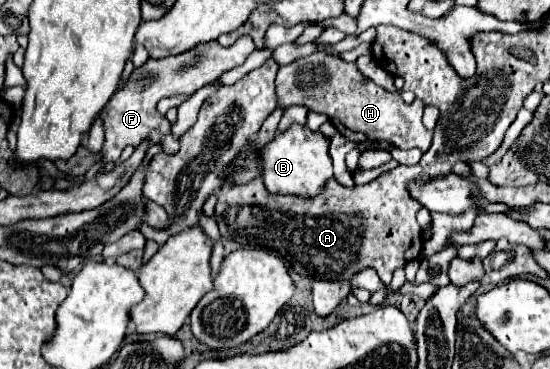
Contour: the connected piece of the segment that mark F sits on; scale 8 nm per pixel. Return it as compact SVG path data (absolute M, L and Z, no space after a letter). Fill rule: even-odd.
M241 36L233 46L221 46L217 40L197 44L195 48L181 52L177 56L167 56L161 60L149 58L141 68L135 68L127 84L121 84L111 96L109 104L101 110L101 118L105 122L105 142L102 146L103 158L96 162L85 174L86 180L96 178L101 166L107 162L117 162L125 146L137 146L143 138L151 138L157 144L165 134L169 134L171 124L165 116L161 116L155 106L161 98L177 96L177 94L193 94L201 86L221 78L231 68L245 62L245 58L255 50L251 36Z

